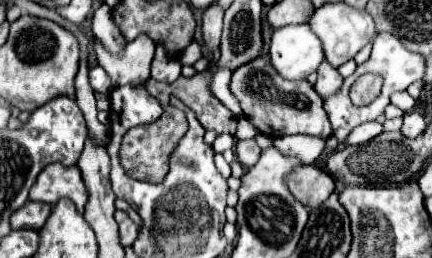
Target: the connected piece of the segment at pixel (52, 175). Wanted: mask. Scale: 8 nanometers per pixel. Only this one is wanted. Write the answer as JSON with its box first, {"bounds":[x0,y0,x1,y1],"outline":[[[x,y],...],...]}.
{"bounds":[29,164,87,212],"outline":[[[49,164],[45,166],[45,170],[37,176],[31,192],[29,192],[29,200],[37,200],[37,202],[47,202],[47,204],[55,204],[61,198],[69,198],[75,202],[77,212],[85,210],[85,202],[87,202],[87,190],[81,178],[81,172],[77,166],[61,166],[61,164]]]}

